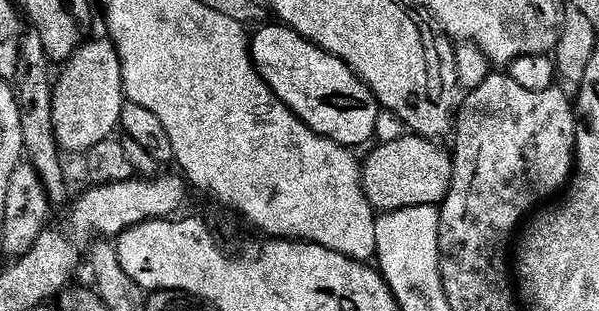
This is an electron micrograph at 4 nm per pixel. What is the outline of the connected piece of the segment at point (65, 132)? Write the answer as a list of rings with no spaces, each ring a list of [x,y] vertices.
[[[110,38],[95,39],[84,42],[83,46],[62,64],[60,73],[53,83],[53,133],[60,148],[67,153],[85,153],[97,145],[97,141],[105,141],[116,134],[125,96],[123,93],[123,74],[119,54],[115,52],[115,44]]]

